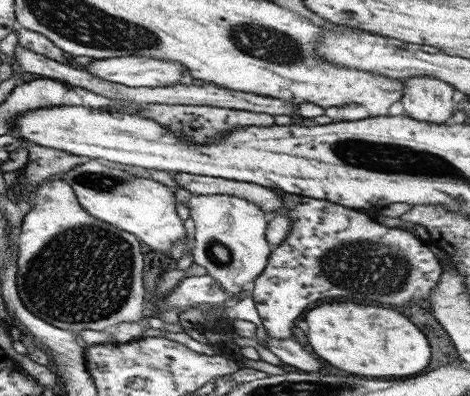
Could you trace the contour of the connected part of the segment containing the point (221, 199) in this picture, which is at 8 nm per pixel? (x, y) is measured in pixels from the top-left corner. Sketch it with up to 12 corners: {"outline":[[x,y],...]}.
{"outline":[[190,195],[192,261],[229,293],[271,249],[269,216],[229,195]]}

